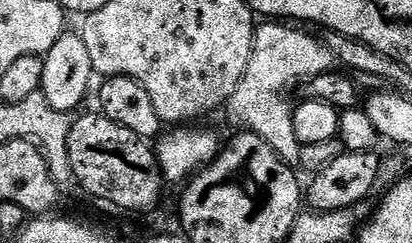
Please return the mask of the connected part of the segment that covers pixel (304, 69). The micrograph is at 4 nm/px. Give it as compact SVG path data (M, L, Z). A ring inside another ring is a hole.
M265 21L258 24L255 28L255 35L253 41L253 51L250 52L249 66L247 66L245 75L242 76L241 83L237 85L237 90L227 101L225 112L235 121L240 121L244 130L257 133L259 136L270 143L273 151L282 161L288 163L295 163L299 160L299 150L301 148L297 135L293 131L294 113L291 103L280 94L288 85L293 83L303 83L315 78L317 75L332 72L336 66L335 56L329 51L327 45L319 38L315 39L313 36L299 31L297 27L280 23L277 21Z

